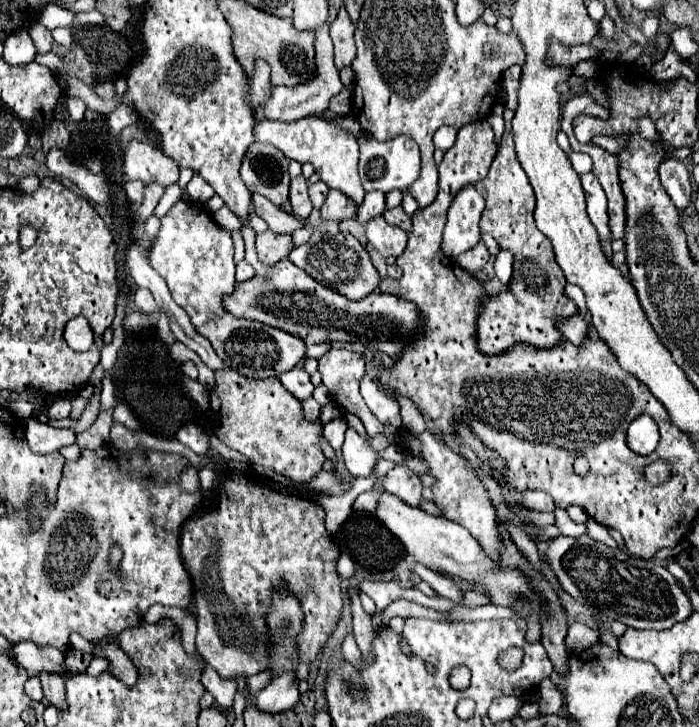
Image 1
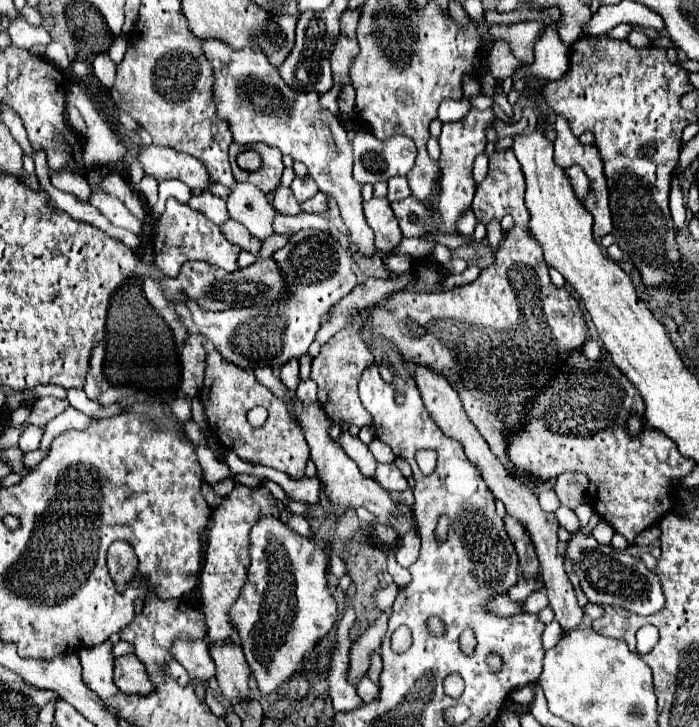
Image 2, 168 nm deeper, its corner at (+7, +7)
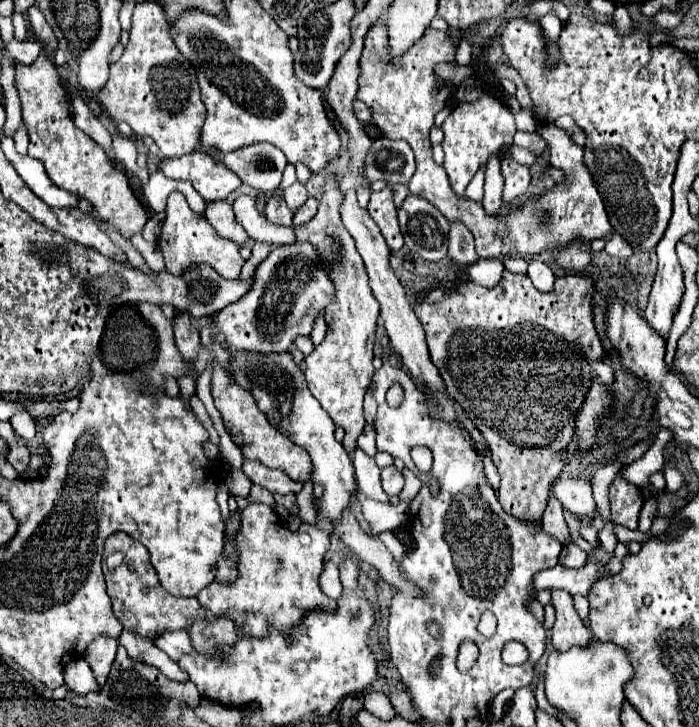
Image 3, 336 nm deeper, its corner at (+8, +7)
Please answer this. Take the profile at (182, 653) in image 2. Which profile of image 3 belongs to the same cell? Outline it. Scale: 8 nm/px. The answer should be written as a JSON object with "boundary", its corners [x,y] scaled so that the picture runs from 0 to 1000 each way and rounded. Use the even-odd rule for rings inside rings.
{"boundary":[[[252,867],[252,869],[235,869],[229,875],[223,875],[220,889],[226,889],[232,897],[237,897],[246,908],[255,908],[263,900],[278,897],[269,869],[266,867]]]}

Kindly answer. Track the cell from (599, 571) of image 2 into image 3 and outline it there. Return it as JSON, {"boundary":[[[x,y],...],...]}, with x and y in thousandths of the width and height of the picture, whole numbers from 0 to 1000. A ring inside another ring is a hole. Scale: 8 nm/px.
{"boundary":[[[844,762],[838,779],[833,779],[827,784],[818,784],[818,781],[798,776],[793,781],[770,787],[764,795],[764,806],[770,812],[801,809],[801,812],[810,812],[815,817],[835,817],[838,820],[841,812],[847,809],[847,803],[856,798],[858,781],[861,781],[861,776],[856,776],[850,762]]]}

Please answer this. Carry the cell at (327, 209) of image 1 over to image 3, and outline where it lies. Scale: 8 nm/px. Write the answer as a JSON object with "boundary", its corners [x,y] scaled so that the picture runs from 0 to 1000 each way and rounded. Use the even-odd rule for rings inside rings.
{"boundary":[[[441,272],[438,281],[423,289],[423,294],[421,294],[421,311],[429,311],[429,308],[438,308],[441,303],[446,303],[449,294],[452,294],[452,289],[455,289],[455,275],[452,272]]]}

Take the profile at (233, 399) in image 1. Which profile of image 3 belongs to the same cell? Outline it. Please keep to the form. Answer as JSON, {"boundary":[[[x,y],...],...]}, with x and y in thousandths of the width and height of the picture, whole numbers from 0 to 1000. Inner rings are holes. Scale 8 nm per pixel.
{"boundary":[[[306,501],[306,514],[303,514],[303,545],[306,545],[306,556],[312,561],[312,567],[318,569],[320,586],[329,594],[335,608],[349,608],[346,613],[346,624],[349,630],[358,633],[369,633],[375,638],[381,638],[383,644],[398,644],[406,646],[418,660],[443,660],[443,646],[446,646],[446,635],[443,627],[435,616],[423,613],[421,608],[415,608],[409,600],[403,600],[383,578],[381,572],[366,561],[366,553],[361,550],[361,545],[355,542],[355,536],[343,534],[340,528],[332,525],[332,520],[326,517],[326,512],[315,503]]]}

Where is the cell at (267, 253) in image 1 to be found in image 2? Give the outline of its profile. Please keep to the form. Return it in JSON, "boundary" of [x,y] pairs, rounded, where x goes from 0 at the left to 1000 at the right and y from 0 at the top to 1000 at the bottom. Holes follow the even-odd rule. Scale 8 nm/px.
{"boundary":[[[325,303],[319,311],[316,311],[316,319],[322,322],[322,327],[339,338],[345,338],[348,344],[359,347],[359,349],[371,349],[373,344],[373,330],[368,330],[351,311],[339,308],[336,303]]]}

